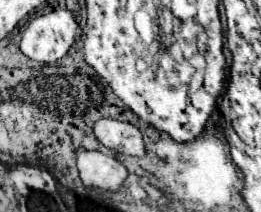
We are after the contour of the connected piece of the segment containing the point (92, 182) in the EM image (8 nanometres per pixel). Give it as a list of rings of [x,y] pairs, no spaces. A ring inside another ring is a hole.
[[[78,151],[76,165],[86,187],[118,191],[128,175],[126,167],[114,155],[102,151]]]

